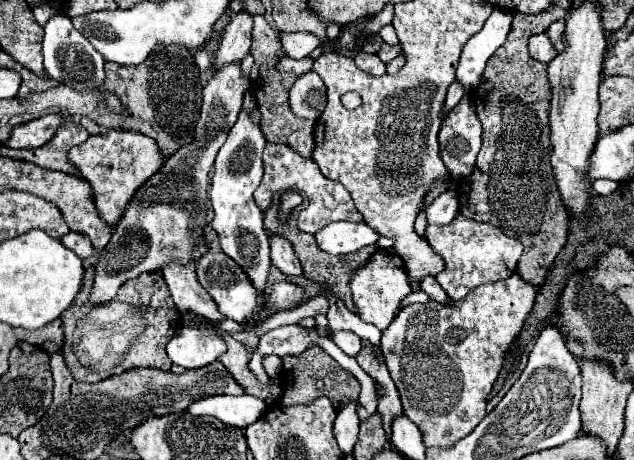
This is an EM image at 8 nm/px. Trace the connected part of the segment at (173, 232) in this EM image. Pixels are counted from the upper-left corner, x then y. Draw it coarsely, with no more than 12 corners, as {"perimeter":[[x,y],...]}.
{"perimeter":[[241,62],[203,88],[197,140],[127,206],[99,252],[93,304],[135,274],[189,260],[209,170],[251,82]]}

